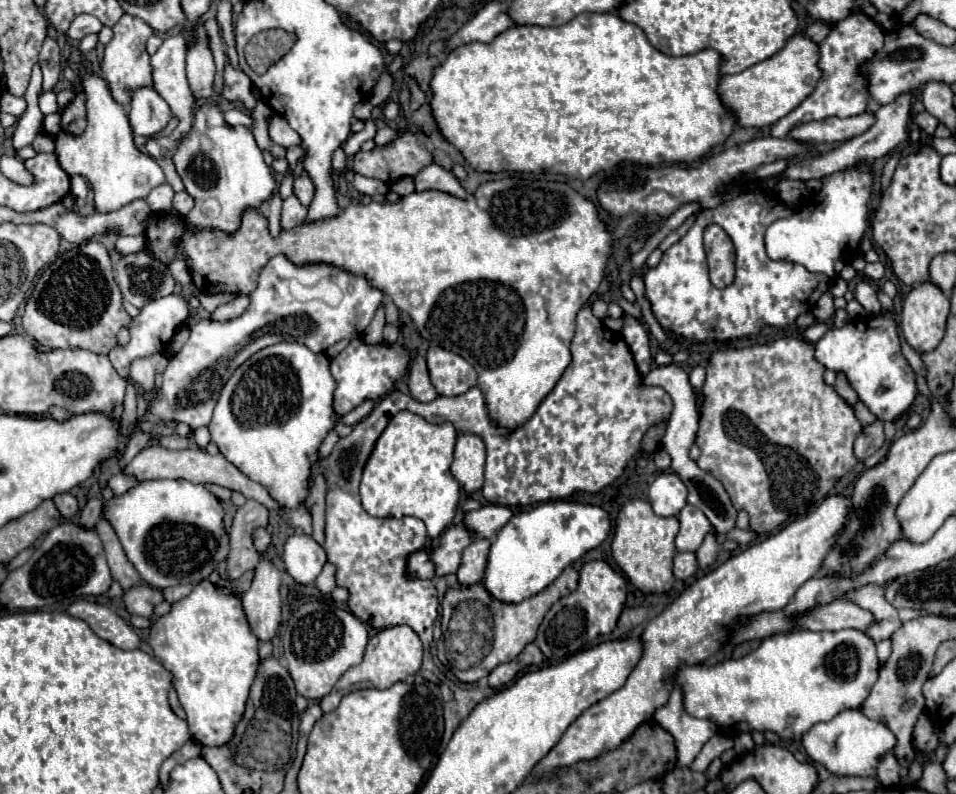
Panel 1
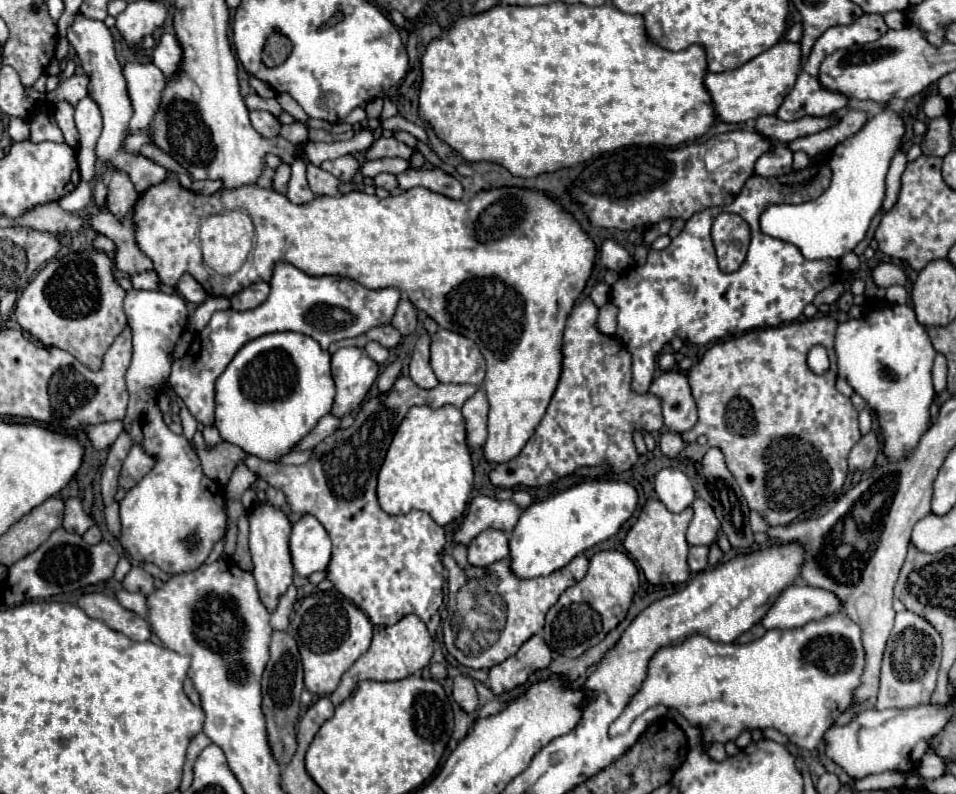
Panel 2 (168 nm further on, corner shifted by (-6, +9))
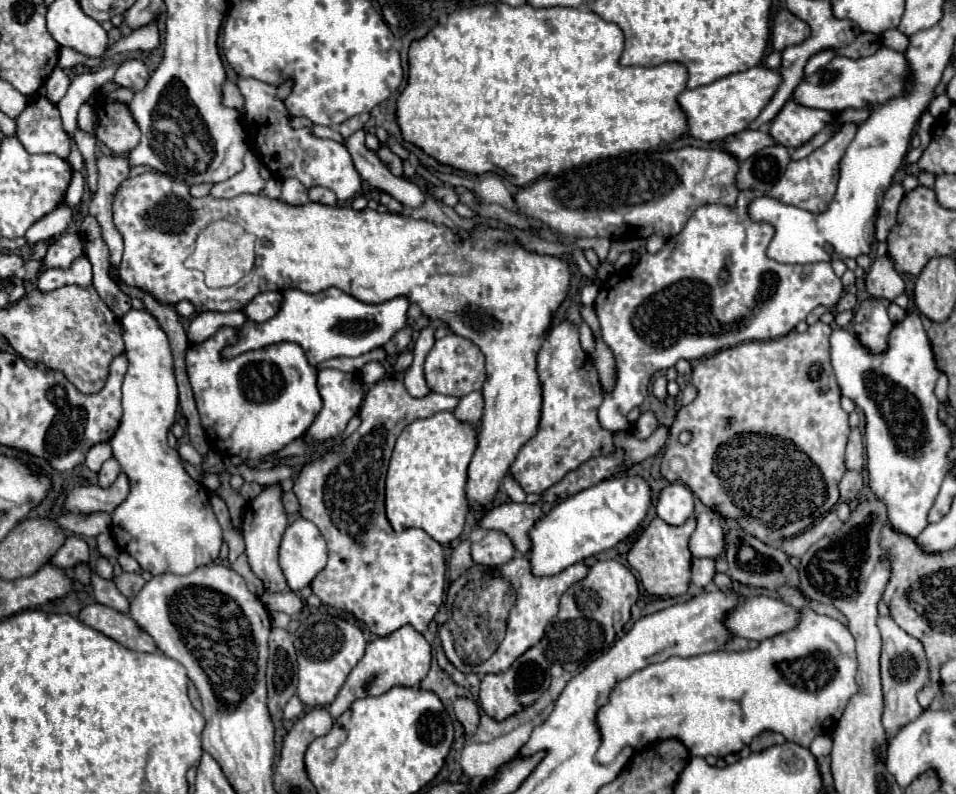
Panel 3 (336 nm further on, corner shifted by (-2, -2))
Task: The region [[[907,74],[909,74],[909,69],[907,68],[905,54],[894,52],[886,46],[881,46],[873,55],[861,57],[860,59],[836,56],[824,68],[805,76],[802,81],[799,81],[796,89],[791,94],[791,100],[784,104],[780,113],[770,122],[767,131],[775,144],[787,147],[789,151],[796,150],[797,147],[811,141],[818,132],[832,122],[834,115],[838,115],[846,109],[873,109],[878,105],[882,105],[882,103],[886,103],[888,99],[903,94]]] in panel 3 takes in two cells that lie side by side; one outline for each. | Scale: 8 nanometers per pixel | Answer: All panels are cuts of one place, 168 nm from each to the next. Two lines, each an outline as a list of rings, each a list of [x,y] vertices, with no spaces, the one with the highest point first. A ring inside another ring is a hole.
[[[881,46],[873,55],[860,59],[839,55],[816,73],[802,78],[792,92],[791,100],[806,108],[824,110],[833,115],[846,109],[873,109],[886,103],[888,99],[903,94],[907,74],[909,69],[905,54],[894,52],[886,46]]]
[[[789,100],[767,126],[767,131],[775,144],[793,151],[811,141],[818,132],[832,122],[833,116],[833,113],[806,108]]]

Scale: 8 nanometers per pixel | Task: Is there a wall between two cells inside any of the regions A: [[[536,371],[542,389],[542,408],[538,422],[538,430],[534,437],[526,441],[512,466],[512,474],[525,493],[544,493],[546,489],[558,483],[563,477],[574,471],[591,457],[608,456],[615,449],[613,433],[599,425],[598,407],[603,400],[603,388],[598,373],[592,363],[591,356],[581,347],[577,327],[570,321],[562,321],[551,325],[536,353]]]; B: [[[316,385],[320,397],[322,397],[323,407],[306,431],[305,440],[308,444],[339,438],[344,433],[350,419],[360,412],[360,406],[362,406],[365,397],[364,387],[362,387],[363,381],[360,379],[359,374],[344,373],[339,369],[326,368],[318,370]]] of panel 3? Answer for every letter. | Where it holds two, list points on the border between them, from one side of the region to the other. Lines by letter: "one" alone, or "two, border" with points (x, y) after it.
A: one
B: one

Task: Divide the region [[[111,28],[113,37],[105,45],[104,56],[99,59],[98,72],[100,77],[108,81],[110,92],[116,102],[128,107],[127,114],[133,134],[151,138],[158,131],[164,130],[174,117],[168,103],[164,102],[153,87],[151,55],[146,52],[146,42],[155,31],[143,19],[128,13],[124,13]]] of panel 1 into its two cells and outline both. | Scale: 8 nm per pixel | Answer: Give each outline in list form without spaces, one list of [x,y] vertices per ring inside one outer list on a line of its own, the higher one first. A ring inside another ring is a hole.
[[[124,13],[113,25],[113,37],[105,45],[104,56],[99,59],[98,72],[109,83],[110,92],[116,102],[128,107],[134,90],[137,87],[152,87],[151,55],[146,52],[147,40],[155,34],[154,29],[140,17]]]
[[[137,87],[132,93],[127,110],[128,119],[134,135],[151,138],[174,116],[170,106],[158,95],[154,87]]]

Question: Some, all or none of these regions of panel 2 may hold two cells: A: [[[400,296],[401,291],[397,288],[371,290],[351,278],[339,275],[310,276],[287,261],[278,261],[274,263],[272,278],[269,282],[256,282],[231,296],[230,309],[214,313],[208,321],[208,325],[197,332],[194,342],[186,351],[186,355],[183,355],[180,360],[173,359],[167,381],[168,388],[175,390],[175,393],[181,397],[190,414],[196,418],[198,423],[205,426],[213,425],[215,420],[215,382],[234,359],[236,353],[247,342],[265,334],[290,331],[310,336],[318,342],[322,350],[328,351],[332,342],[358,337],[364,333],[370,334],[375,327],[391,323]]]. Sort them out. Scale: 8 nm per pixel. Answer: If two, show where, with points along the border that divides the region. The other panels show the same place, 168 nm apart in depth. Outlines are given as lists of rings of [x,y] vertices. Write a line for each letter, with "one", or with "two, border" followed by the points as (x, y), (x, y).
A: two, border (269, 282), (267, 295), (256, 307), (244, 310), (230, 309)

